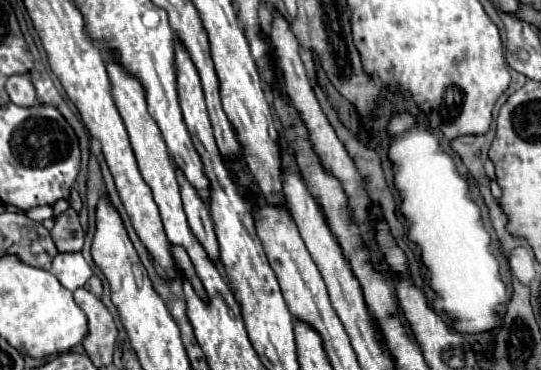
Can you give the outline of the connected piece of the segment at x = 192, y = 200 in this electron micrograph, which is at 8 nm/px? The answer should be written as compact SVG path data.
M177 170L177 180L179 180L179 186L181 186L181 198L183 198L183 208L185 208L185 214L187 214L187 220L189 220L189 228L199 238L199 242L203 244L209 258L213 262L217 262L217 266L219 266L219 256L217 256L219 246L217 246L217 240L215 240L209 208L199 198L195 188L191 188L191 184L187 184L181 170Z

